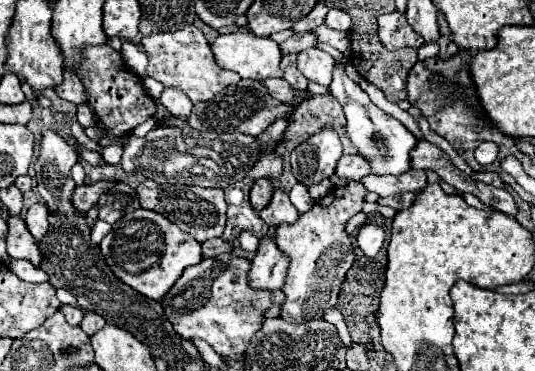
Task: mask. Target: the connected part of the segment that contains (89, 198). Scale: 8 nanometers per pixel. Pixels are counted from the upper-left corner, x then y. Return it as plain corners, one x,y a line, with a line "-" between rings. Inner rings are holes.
101,180
91,185
76,186
74,188
74,196
70,200
74,200
74,208
78,208
78,212
86,214
98,202
100,196
108,188
112,188
112,184
116,184
116,182

